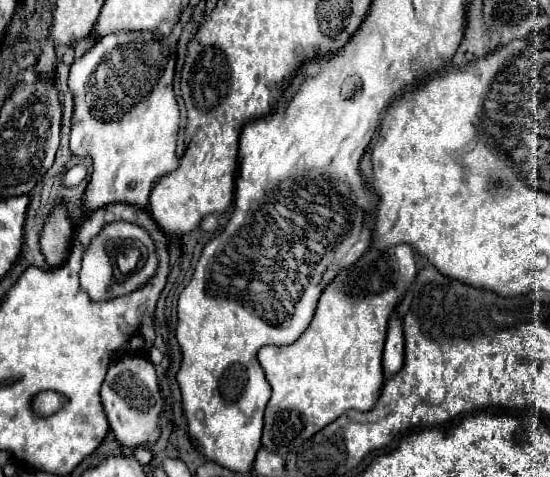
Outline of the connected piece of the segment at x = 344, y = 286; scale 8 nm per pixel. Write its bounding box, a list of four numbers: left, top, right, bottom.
[257,245,415,455]

